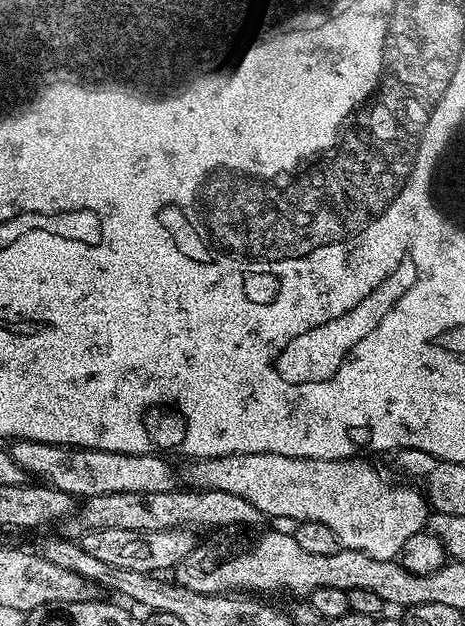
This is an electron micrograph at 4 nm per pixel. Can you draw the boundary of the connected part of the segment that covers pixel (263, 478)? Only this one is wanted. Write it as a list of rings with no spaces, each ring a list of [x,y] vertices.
[[[228,455],[227,457],[204,457],[189,462],[186,470],[181,470],[180,477],[187,486],[195,489],[215,489],[228,491],[232,495],[240,495],[240,499],[248,499],[252,507],[256,507],[267,518],[283,517],[289,523],[311,521],[324,523],[336,534],[336,539],[344,549],[360,551],[364,555],[372,555],[372,559],[395,560],[401,554],[404,543],[410,536],[426,529],[428,502],[421,488],[413,489],[413,484],[393,485],[385,481],[361,456],[347,457],[344,461],[332,459],[304,459],[288,455]]]

